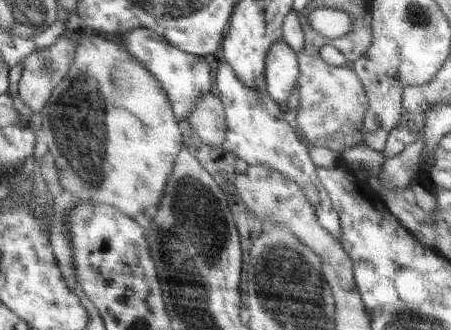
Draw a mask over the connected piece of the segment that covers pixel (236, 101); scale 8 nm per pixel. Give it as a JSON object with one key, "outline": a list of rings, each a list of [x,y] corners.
{"outline":[[[219,56],[214,58],[214,92],[224,107],[226,129],[223,146],[240,160],[240,165],[264,163],[292,179],[308,197],[319,225],[340,240],[340,219],[332,206],[327,190],[316,176],[316,165],[309,158],[308,149],[299,135],[289,126],[284,113],[265,89],[243,85],[231,66]]]}

